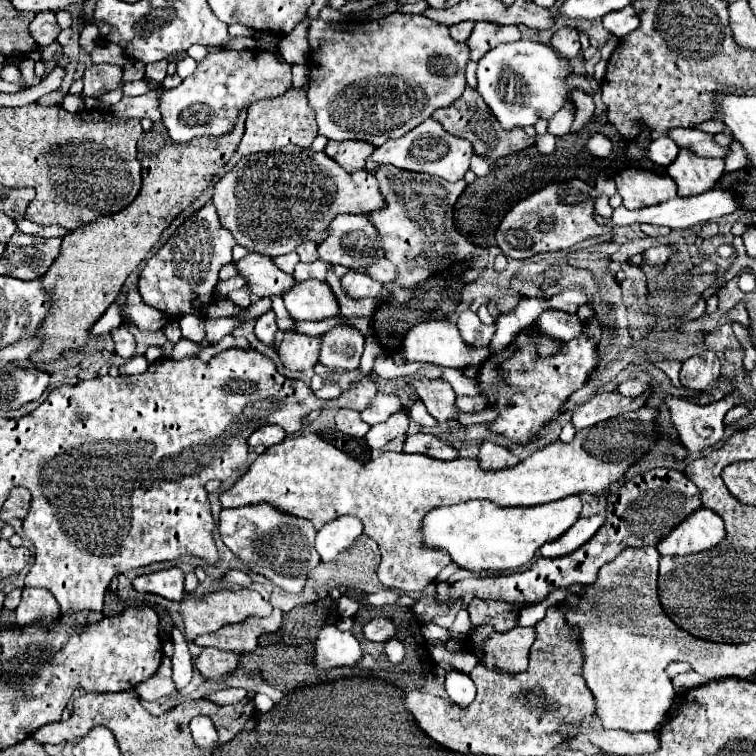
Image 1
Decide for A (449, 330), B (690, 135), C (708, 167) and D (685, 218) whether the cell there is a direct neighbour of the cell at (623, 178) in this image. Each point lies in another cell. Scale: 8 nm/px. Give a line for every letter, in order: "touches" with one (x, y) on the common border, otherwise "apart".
A: apart
B: apart
C: touches (674, 182)
D: touches (647, 206)

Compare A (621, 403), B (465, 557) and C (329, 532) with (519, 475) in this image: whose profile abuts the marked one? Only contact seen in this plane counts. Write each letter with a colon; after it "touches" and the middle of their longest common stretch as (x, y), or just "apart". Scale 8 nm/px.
A: touches (611, 418)
B: touches (482, 500)
C: touches (345, 515)

